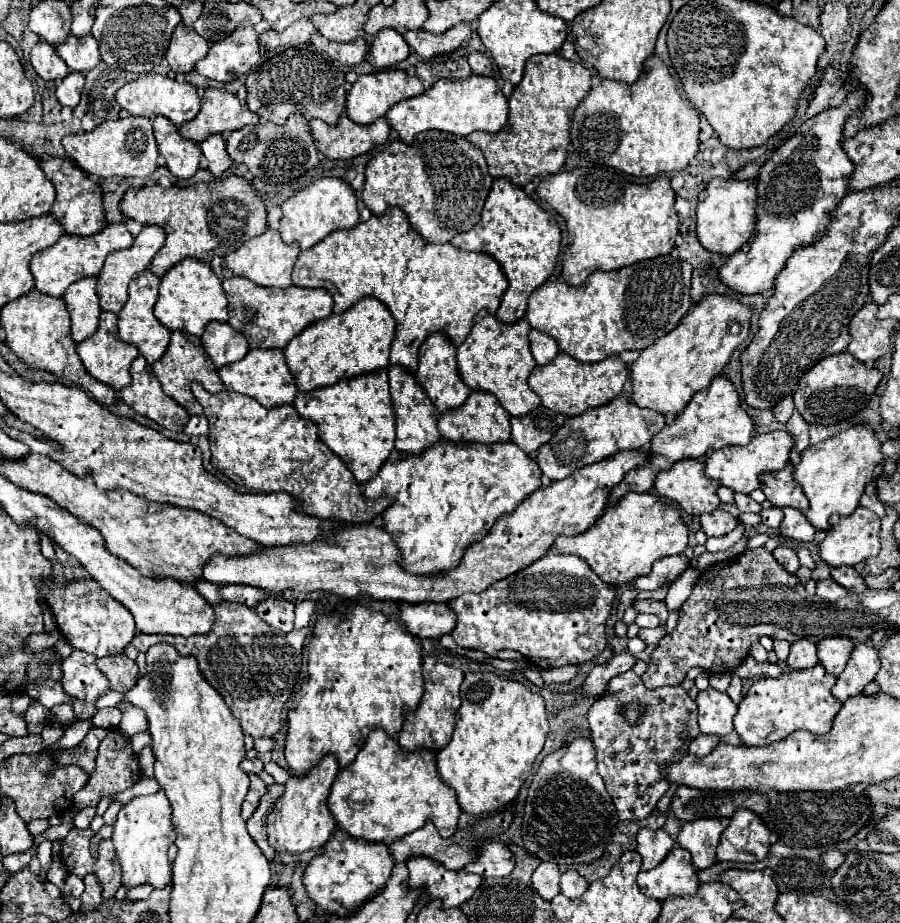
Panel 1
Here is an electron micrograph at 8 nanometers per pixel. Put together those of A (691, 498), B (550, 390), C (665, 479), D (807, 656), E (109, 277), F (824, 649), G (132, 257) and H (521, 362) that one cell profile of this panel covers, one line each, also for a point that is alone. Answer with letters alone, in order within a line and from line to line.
A C
B
D
E G
F
H

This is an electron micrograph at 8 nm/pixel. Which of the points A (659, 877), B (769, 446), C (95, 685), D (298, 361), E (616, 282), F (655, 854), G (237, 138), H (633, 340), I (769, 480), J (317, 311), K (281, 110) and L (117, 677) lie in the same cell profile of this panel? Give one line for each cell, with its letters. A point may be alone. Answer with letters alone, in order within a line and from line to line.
A
B
C
D
E H
F
G
I
J
K
L

